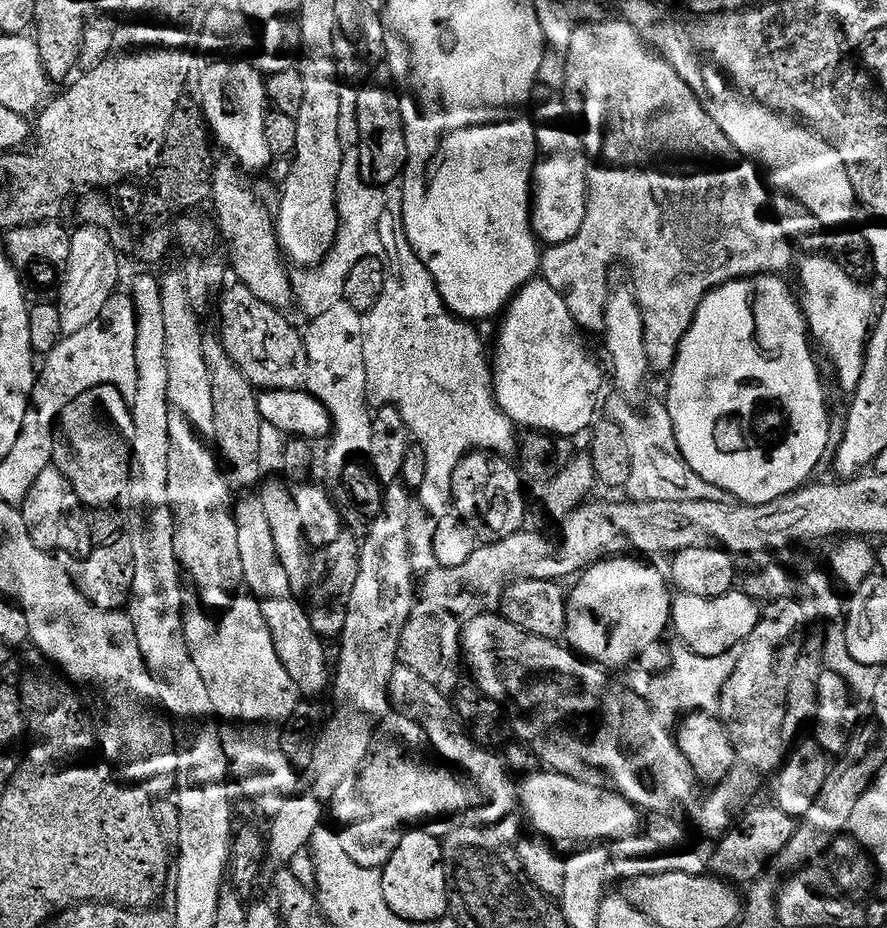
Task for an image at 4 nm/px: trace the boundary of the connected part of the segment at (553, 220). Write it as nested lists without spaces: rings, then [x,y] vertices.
[[[544,126],[537,131],[538,159],[536,170],[532,173],[532,231],[537,240],[545,245],[570,242],[582,230],[588,205],[588,169],[590,161],[584,151],[584,142],[579,135],[567,132],[564,126]]]

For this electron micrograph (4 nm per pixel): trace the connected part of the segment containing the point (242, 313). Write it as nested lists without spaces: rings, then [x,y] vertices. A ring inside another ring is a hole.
[[[236,282],[233,285],[233,288],[228,286],[223,289],[222,295],[224,294],[224,297],[220,300],[218,330],[226,346],[226,354],[230,354],[230,358],[236,363],[238,370],[242,370],[242,374],[246,374],[246,378],[257,390],[303,389],[308,383],[310,358],[304,345],[301,329],[299,327],[296,329],[284,317],[287,315],[281,309],[262,302],[262,298],[254,298],[254,294],[250,294],[250,290],[245,284]]]

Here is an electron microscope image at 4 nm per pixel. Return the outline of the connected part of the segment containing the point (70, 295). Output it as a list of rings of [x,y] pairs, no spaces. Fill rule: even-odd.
[[[80,226],[77,229],[72,232],[70,262],[58,293],[58,307],[62,314],[65,336],[78,334],[82,326],[90,326],[90,322],[94,322],[94,318],[102,314],[102,306],[106,306],[106,302],[117,295],[116,283],[120,280],[120,260],[116,257],[116,248],[112,245],[111,238],[108,237],[111,235],[102,228]]]

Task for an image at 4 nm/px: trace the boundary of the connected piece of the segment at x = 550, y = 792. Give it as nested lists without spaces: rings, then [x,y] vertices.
[[[533,771],[525,775],[518,784],[519,807],[522,812],[524,808],[525,814],[532,819],[532,824],[540,831],[537,833],[541,837],[552,842],[557,842],[556,840],[613,842],[641,835],[641,809],[619,796],[611,787],[578,781],[561,772],[543,771]]]

